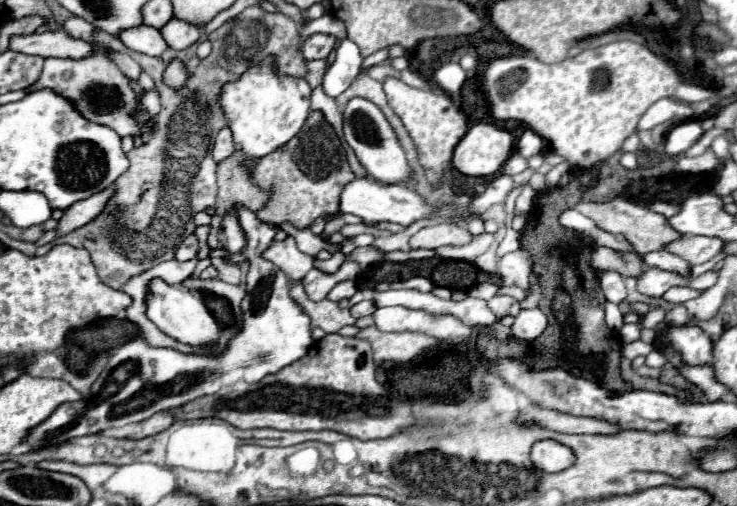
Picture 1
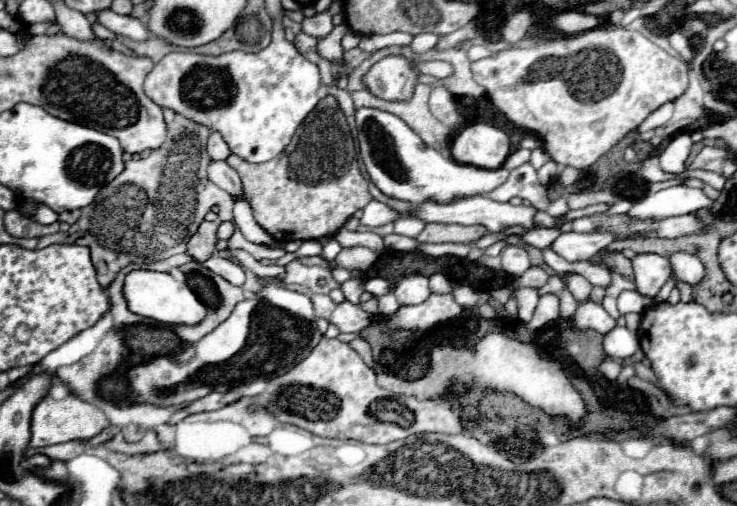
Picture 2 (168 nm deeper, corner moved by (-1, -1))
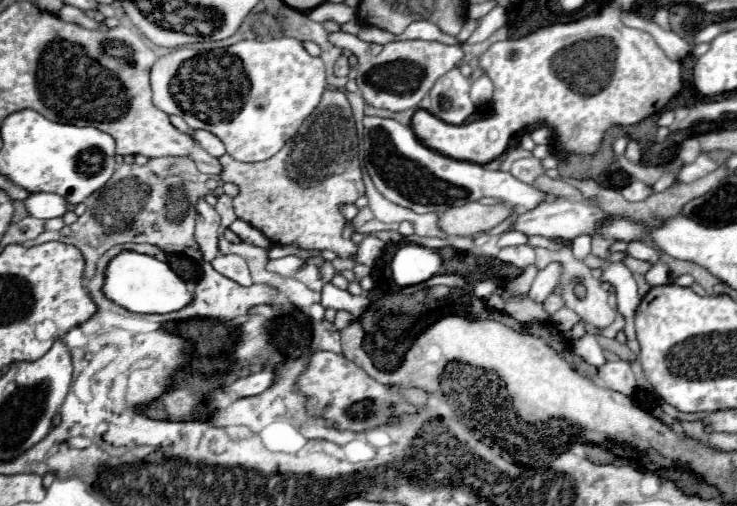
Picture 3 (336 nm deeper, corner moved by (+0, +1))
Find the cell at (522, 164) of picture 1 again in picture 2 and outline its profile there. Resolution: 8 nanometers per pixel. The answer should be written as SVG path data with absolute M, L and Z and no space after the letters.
M370 107L358 109L356 129L358 129L360 155L374 185L384 195L402 199L414 205L426 199L436 199L446 203L458 197L490 193L494 187L502 185L510 175L506 167L488 171L488 169L472 167L472 165L460 165L454 159L444 157L440 151L426 147L422 139L400 117L388 111L370 109Z

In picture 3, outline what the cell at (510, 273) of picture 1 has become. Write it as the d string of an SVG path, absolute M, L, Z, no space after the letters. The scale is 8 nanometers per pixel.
M519 245L519 247L503 247L497 255L499 261L515 265L519 269L529 267L531 263L535 263L535 251L529 245Z

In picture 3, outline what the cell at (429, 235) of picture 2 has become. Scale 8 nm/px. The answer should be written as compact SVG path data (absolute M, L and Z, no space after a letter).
M479 201L475 203L465 203L461 207L451 207L439 217L439 227L447 235L467 235L473 237L483 231L491 231L499 223L503 223L507 217L511 217L515 209L507 207L505 203L495 203L495 205L481 205Z

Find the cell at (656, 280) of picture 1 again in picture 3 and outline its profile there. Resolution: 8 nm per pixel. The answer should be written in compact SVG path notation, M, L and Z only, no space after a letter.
M631 241L627 253L631 257L635 257L635 259L643 259L643 261L649 261L649 263L657 263L659 261L657 249L653 249L649 243L643 243L643 241Z

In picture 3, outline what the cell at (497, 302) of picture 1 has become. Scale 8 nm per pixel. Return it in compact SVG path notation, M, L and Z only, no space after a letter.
M551 263L545 269L541 269L539 275L535 277L533 285L531 285L529 299L543 303L557 289L557 285L561 281L561 271L563 271L561 263Z

